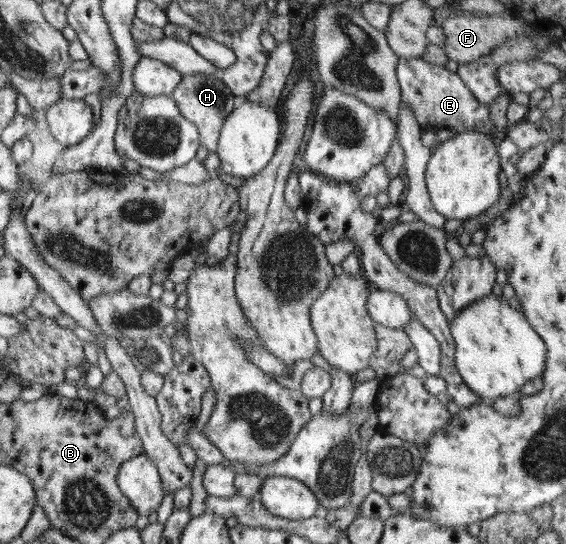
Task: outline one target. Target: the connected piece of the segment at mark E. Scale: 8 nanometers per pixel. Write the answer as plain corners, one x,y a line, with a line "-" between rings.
399,59
396,69
401,88
402,103
413,108
414,116
422,129
451,129
453,132
476,131
492,135
493,122
489,117
489,105
480,102
468,85
453,70
426,62
423,59

